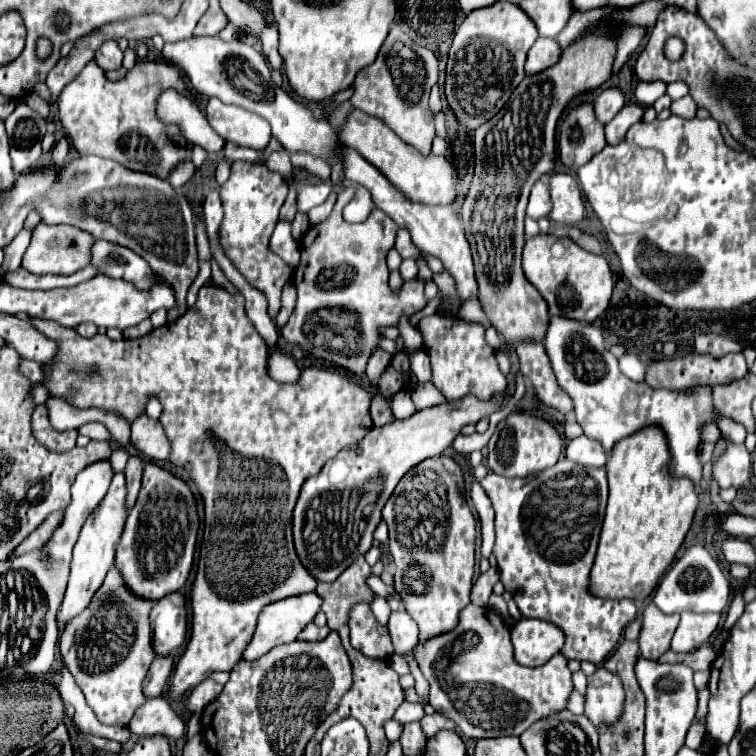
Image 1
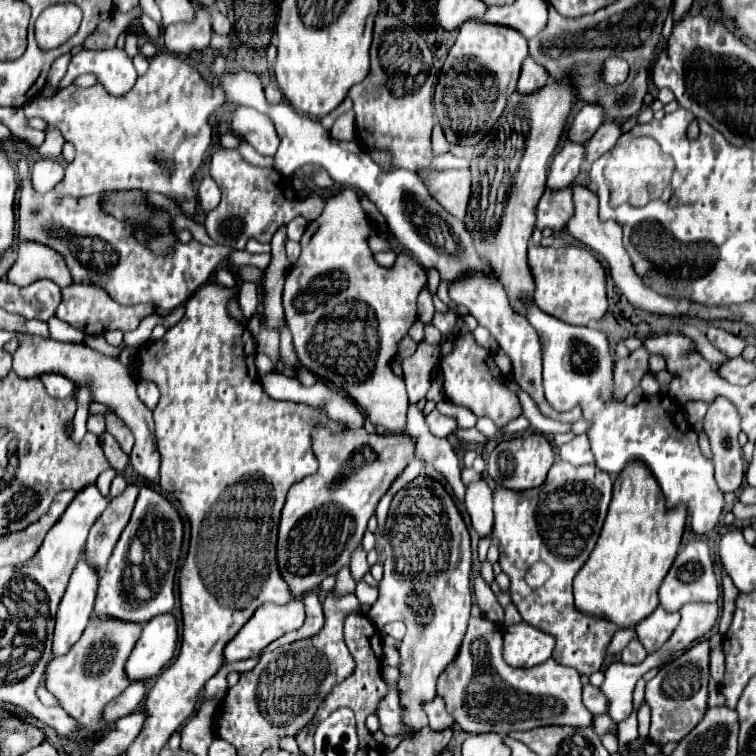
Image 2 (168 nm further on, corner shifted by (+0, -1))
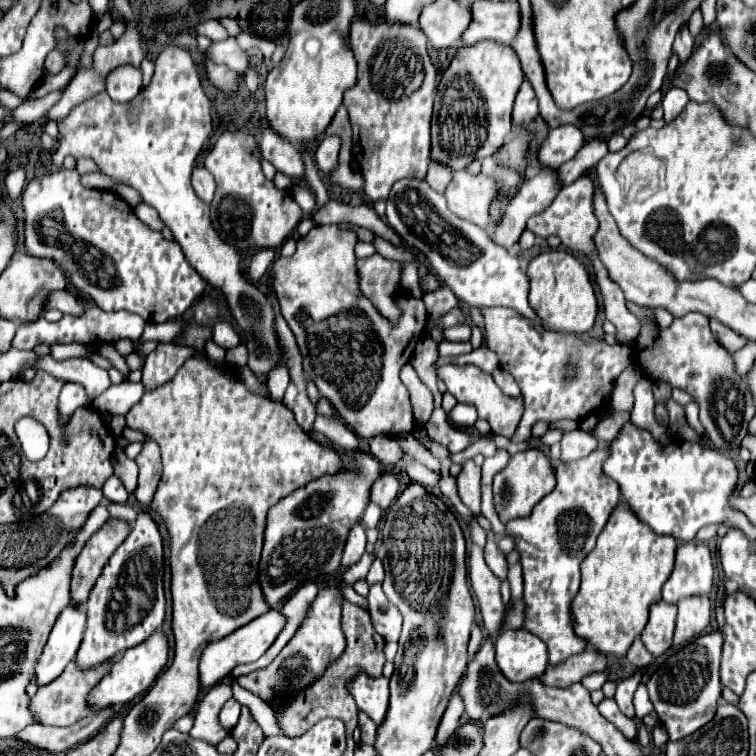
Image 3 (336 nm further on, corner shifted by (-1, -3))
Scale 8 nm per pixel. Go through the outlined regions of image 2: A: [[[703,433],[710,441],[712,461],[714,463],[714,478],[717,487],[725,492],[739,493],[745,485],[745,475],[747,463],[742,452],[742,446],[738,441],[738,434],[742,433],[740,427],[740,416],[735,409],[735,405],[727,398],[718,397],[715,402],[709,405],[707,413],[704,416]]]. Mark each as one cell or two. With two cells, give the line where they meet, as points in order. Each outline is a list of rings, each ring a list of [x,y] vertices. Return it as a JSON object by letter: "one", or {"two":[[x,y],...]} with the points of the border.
{"A":"one"}

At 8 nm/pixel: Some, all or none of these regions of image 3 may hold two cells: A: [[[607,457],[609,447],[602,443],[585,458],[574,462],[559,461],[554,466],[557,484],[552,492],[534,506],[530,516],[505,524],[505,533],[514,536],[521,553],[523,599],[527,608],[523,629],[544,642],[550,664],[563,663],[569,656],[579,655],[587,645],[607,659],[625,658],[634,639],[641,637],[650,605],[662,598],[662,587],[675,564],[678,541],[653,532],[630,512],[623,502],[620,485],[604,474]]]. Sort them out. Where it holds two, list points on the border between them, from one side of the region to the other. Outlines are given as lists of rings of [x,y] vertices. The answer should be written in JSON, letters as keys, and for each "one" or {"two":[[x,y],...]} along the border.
{"A":{"two":[[622,500],[580,563],[580,583],[569,606],[572,629],[587,644]]}}

